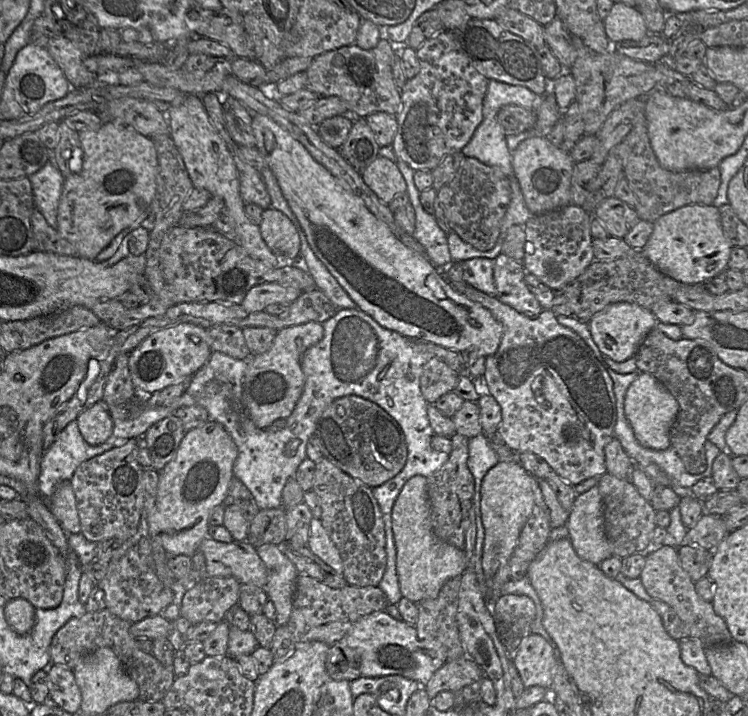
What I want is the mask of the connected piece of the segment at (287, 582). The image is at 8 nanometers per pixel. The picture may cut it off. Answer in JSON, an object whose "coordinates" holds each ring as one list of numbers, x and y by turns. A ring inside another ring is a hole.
{"coordinates":[[264,544,256,549,267,568,265,591,276,609,275,623,286,625,293,608,299,572,278,545]]}

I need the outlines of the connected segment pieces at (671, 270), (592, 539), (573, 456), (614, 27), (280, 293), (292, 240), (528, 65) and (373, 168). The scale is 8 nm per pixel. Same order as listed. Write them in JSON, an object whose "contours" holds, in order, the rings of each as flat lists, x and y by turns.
{"contours":[[[691,204,666,213,654,221,652,234,642,251,663,274,685,284,704,284,727,268,732,247,725,237,718,208]],[[598,486,576,497,566,527,577,555,600,565,612,556,605,533,603,501]],[[468,284,463,294,488,309,504,330,497,351,486,356,486,369,480,380,483,392,492,395,501,407,498,438,516,453,531,452,541,457,572,486,608,473,604,448,614,437,616,400,613,380,592,349,577,333,558,323,550,309,543,309,536,317,528,317]],[[614,3,609,15,603,21,607,37,613,43,639,41,648,34,642,14,636,7,625,3]],[[265,282,253,286,243,299,241,306,247,312,264,311,273,303,292,303,302,293,302,290,289,285]],[[263,211,260,233,269,249,283,260,293,260,300,252,300,237,292,221,281,211]],[[471,18,462,27,450,31,455,33,473,66,487,79,524,86,539,96,543,96,549,90,552,80,547,79,542,72,538,49,503,28,495,19]],[[378,156,361,174,369,188,387,205,397,195,407,192,398,164,388,158]]]}

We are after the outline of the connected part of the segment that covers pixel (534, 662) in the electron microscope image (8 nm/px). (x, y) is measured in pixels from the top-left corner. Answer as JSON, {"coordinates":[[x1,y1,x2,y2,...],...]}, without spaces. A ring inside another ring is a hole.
{"coordinates":[[530,634,525,637,510,660,518,670,525,688,540,686,549,689,551,687,556,659,553,649,540,635]]}

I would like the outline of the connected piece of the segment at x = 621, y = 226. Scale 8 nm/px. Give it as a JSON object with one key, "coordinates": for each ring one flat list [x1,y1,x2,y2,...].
{"coordinates":[[615,196,602,201,593,217,599,219,610,236,624,238,640,220,635,209]]}

